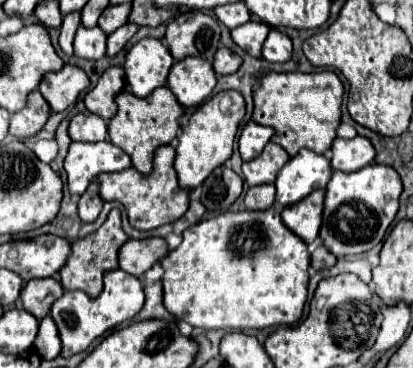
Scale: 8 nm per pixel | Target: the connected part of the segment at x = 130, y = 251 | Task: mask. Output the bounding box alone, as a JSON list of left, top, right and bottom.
[119,237,169,277]

